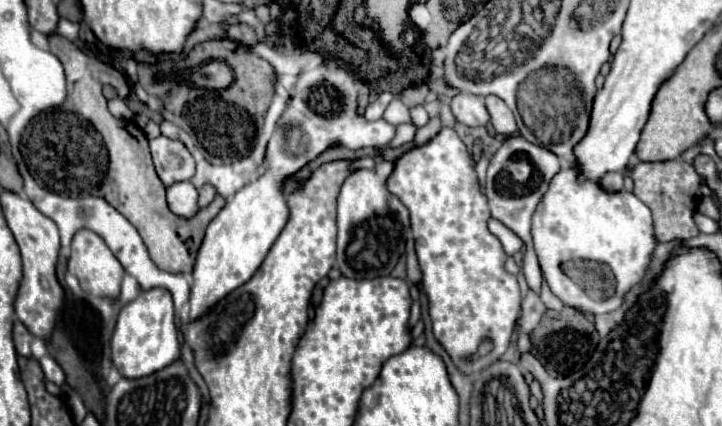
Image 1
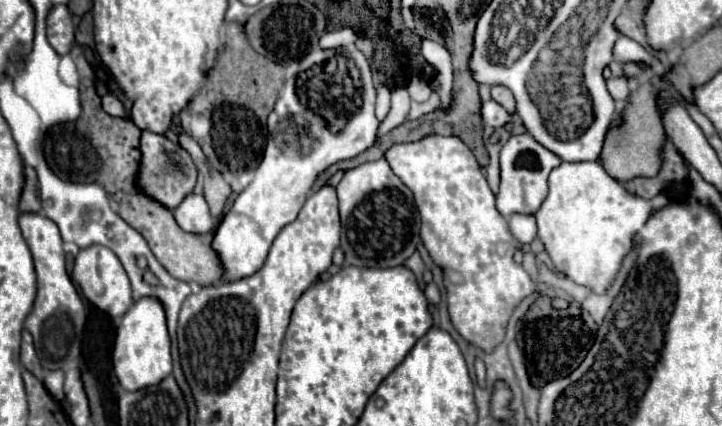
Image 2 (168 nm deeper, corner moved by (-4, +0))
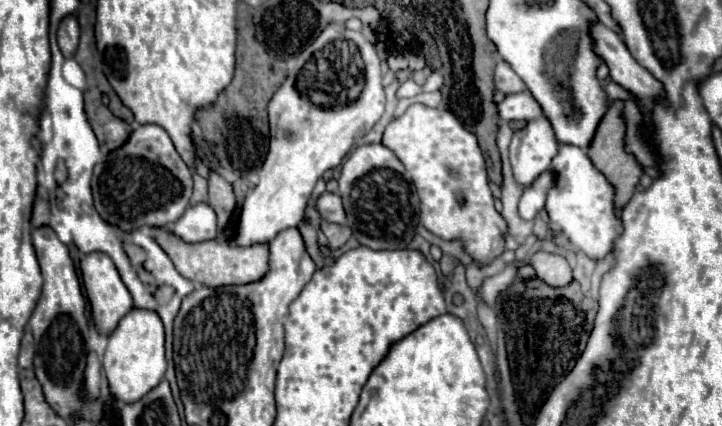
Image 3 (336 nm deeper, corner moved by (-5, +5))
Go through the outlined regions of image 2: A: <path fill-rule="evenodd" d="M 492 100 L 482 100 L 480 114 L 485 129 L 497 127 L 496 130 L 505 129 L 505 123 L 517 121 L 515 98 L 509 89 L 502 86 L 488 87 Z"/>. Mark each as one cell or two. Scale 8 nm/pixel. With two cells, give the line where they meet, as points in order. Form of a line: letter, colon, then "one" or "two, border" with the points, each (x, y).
A: two, border (492, 100), (498, 102), (511, 115), (515, 116)

